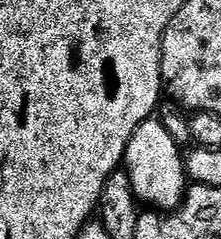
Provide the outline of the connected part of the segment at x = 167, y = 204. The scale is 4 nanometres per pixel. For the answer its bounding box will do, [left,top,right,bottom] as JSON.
[123,117,189,212]

